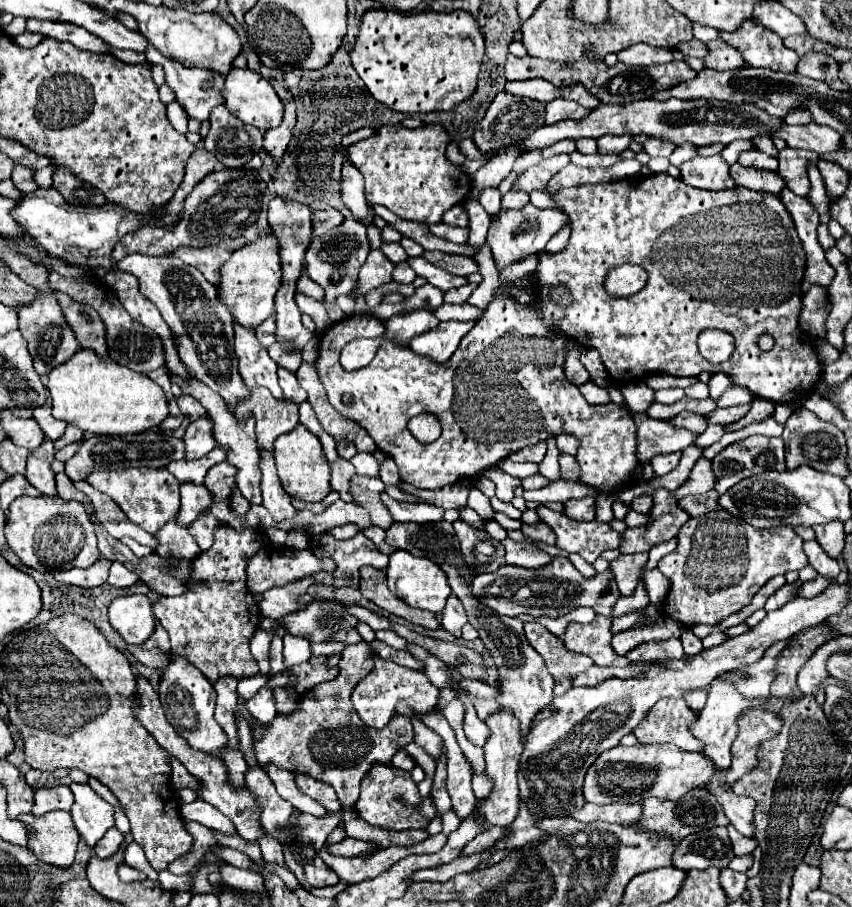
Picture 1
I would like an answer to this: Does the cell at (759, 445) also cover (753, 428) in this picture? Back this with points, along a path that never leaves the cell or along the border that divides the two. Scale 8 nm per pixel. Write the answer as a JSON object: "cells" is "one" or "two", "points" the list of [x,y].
{"cells":"two","points":[[711,460],[714,460],[714,457],[728,445],[747,439],[752,435],[781,437]]}

